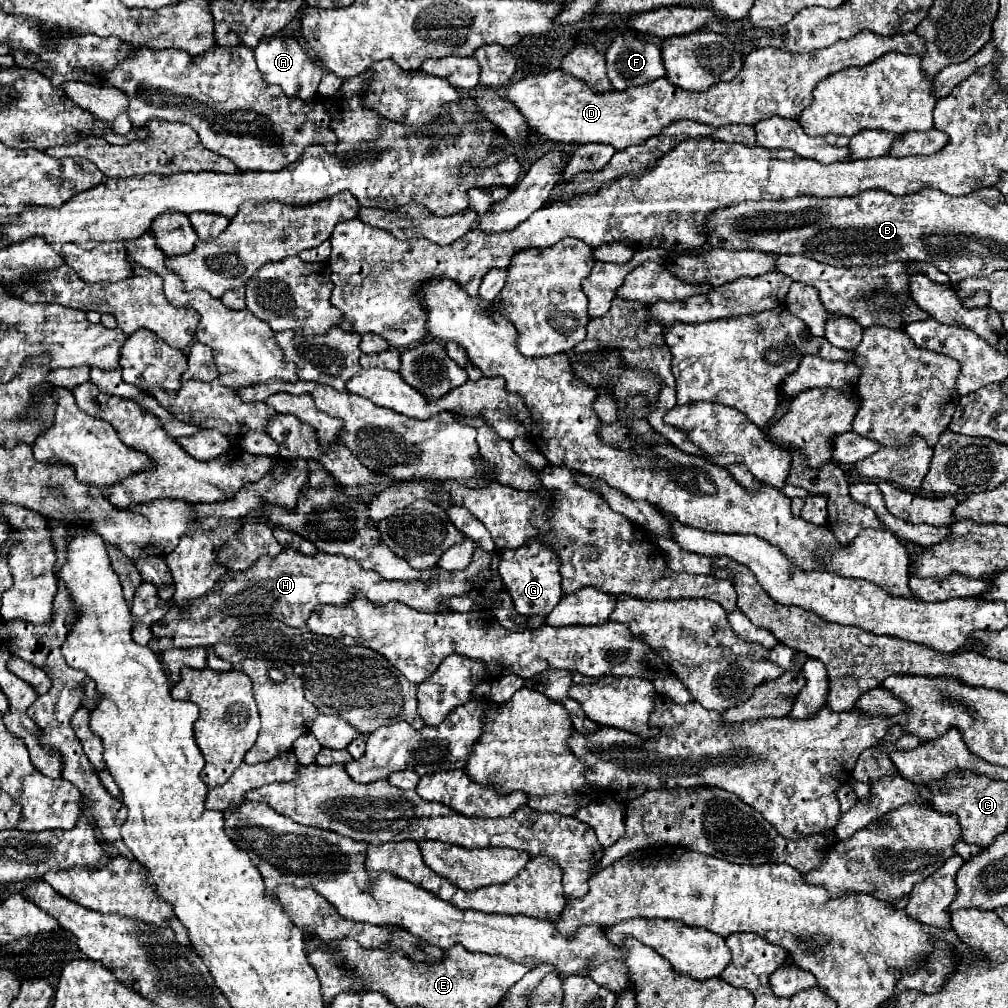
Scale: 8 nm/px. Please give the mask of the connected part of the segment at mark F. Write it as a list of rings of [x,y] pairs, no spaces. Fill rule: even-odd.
[[[633,36],[615,38],[605,58],[607,76],[615,90],[641,86],[665,76],[661,50],[655,44],[643,42]]]

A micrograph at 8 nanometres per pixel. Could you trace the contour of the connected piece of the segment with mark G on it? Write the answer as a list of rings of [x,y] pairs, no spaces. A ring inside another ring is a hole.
[[[537,538],[527,542],[521,548],[515,550],[505,550],[501,552],[501,564],[499,564],[499,574],[505,582],[507,592],[513,598],[515,610],[525,616],[539,616],[539,614],[549,614],[559,598],[563,596],[561,590],[561,576],[559,576],[559,562],[555,560],[553,552],[547,550],[545,544],[541,544]]]

